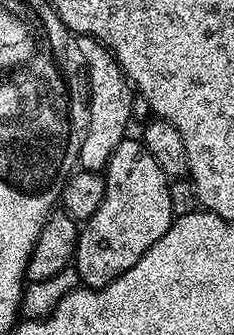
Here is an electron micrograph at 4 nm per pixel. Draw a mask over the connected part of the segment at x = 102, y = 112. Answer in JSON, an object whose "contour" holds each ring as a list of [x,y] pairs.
{"contour":[[[81,36],[76,39],[75,50],[81,53],[81,58],[85,61],[85,70],[83,66],[83,74],[89,77],[89,94],[87,90],[87,102],[89,98],[89,123],[84,123],[83,129],[85,135],[81,141],[81,151],[77,157],[80,169],[104,171],[106,164],[111,160],[111,152],[115,152],[115,148],[119,148],[119,144],[130,133],[129,124],[134,121],[132,114],[132,98],[135,95],[134,87],[125,76],[125,71],[114,58],[112,50],[105,45],[104,42]]]}

